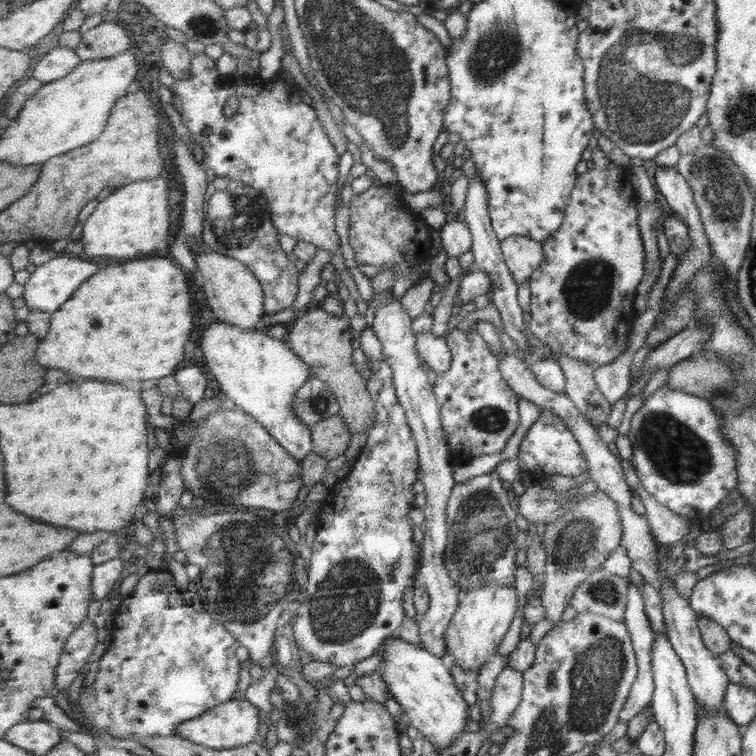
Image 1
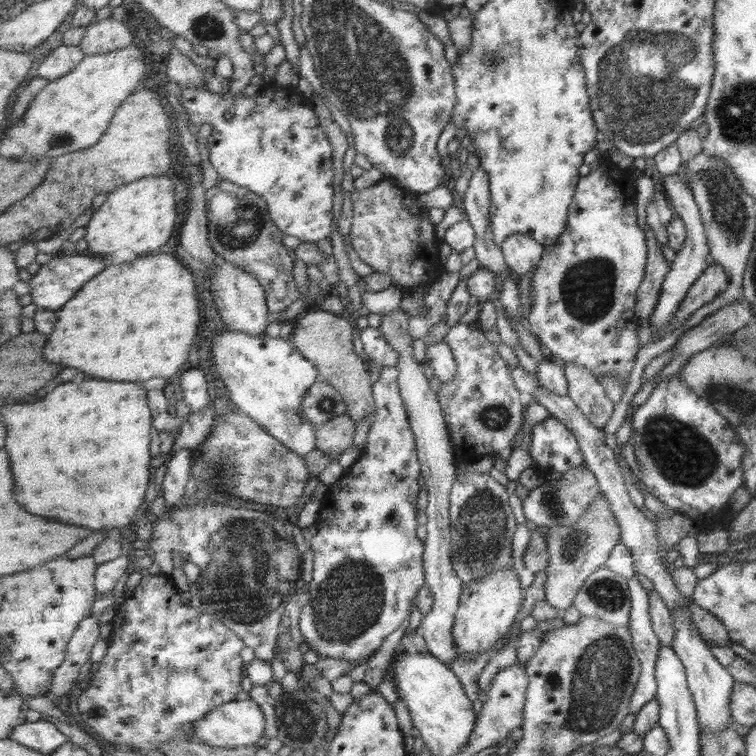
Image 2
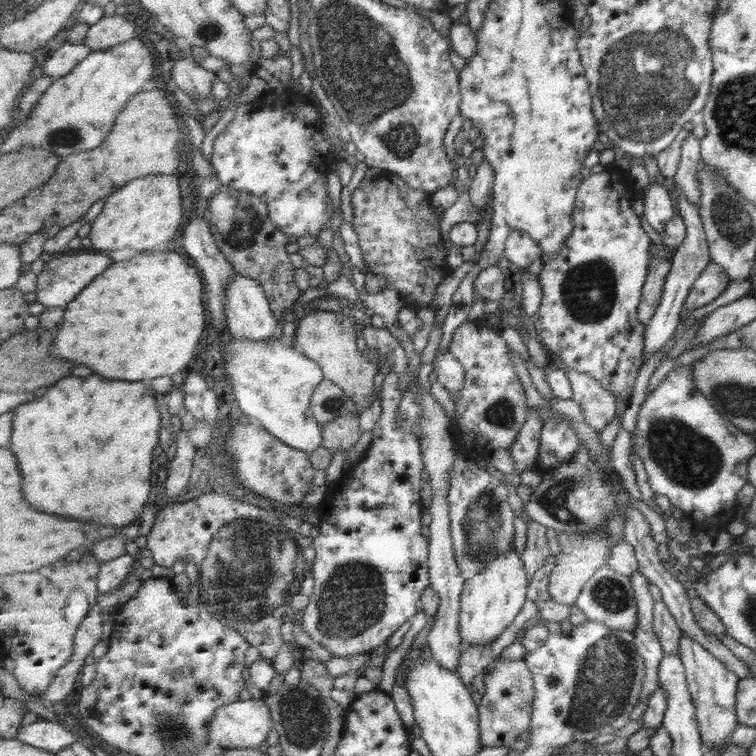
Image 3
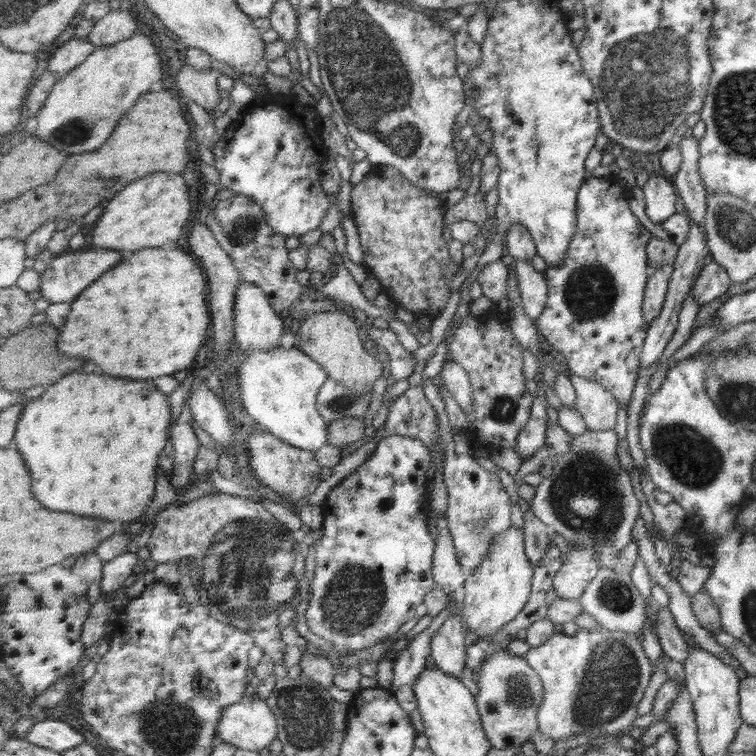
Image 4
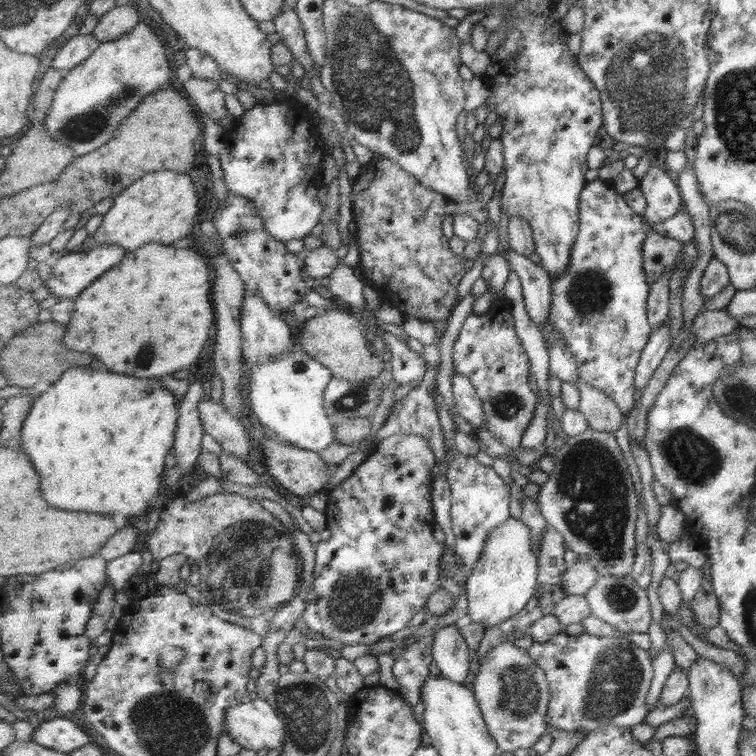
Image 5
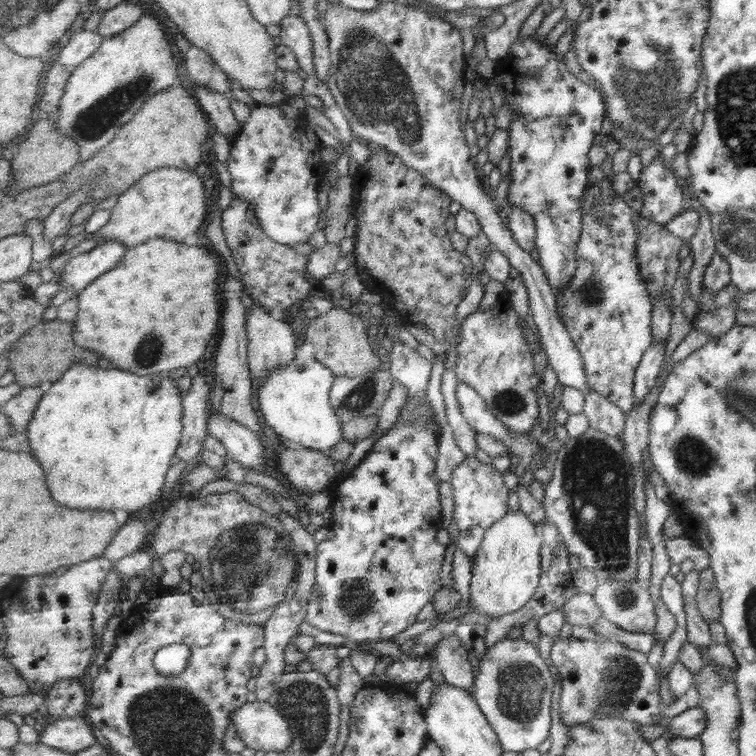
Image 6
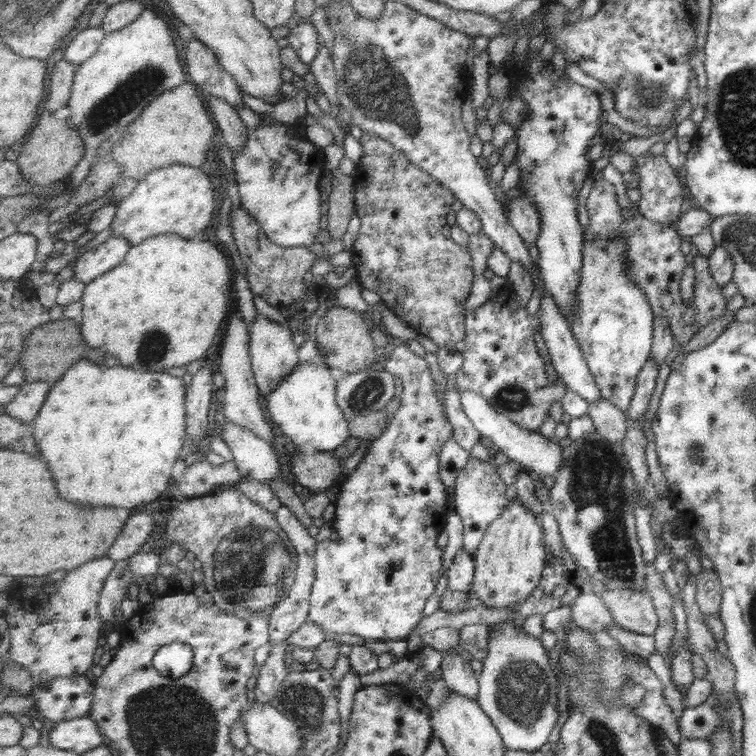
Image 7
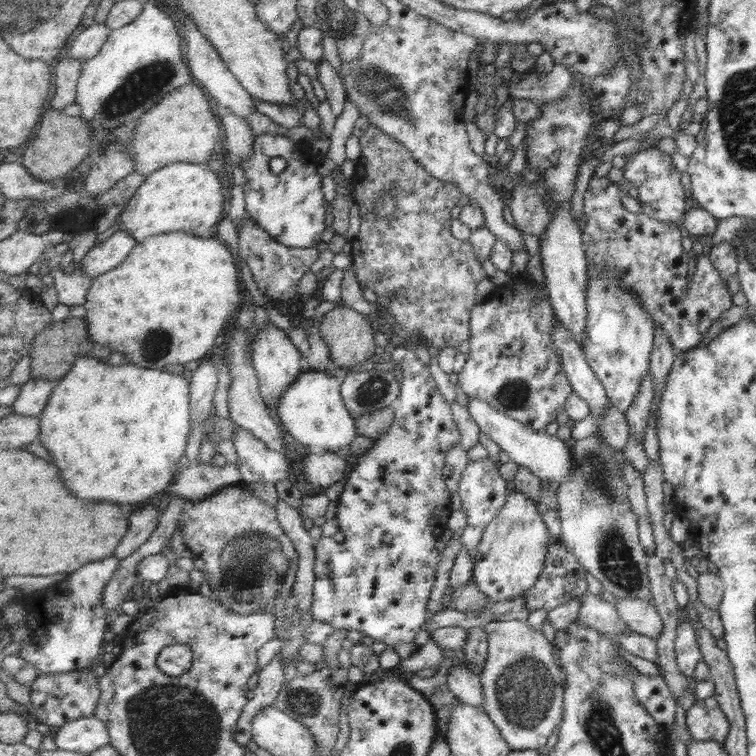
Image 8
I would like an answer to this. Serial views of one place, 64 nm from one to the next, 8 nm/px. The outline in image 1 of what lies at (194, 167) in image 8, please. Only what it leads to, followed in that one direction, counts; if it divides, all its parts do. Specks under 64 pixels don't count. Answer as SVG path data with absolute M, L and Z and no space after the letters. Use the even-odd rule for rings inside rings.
M163 177L137 181L119 187L99 202L93 214L83 224L80 240L83 251L89 256L113 256L123 262L144 258L157 250L157 246L171 239L171 188Z

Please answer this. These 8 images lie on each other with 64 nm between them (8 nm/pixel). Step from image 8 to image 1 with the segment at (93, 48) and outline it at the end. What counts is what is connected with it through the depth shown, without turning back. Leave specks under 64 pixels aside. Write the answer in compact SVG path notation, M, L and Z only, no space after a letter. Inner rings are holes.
M57 46L36 60L33 77L44 83L52 83L71 74L81 64L81 61L75 49Z

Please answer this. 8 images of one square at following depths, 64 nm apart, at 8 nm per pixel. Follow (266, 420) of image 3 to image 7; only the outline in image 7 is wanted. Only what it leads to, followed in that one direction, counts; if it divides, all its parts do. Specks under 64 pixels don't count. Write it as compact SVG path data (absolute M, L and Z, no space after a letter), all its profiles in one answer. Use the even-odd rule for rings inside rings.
M306 339L298 347L301 362L273 393L264 397L264 404L271 421L297 446L316 452L333 452L349 440L351 429L338 403L339 375L325 362L325 358L317 355L314 346L313 341Z

